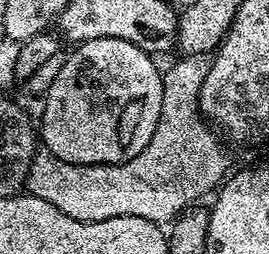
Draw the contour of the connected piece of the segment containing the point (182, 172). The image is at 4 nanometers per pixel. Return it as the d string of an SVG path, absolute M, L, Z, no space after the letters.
M186 55L180 60L163 70L160 122L154 127L150 143L134 159L121 165L79 165L40 151L30 163L27 192L46 199L62 215L70 215L70 219L105 221L118 215L138 215L138 219L150 219L161 227L175 221L189 205L199 202L203 193L211 194L229 176L230 168L227 153L200 111L200 88L210 61L204 55Z

